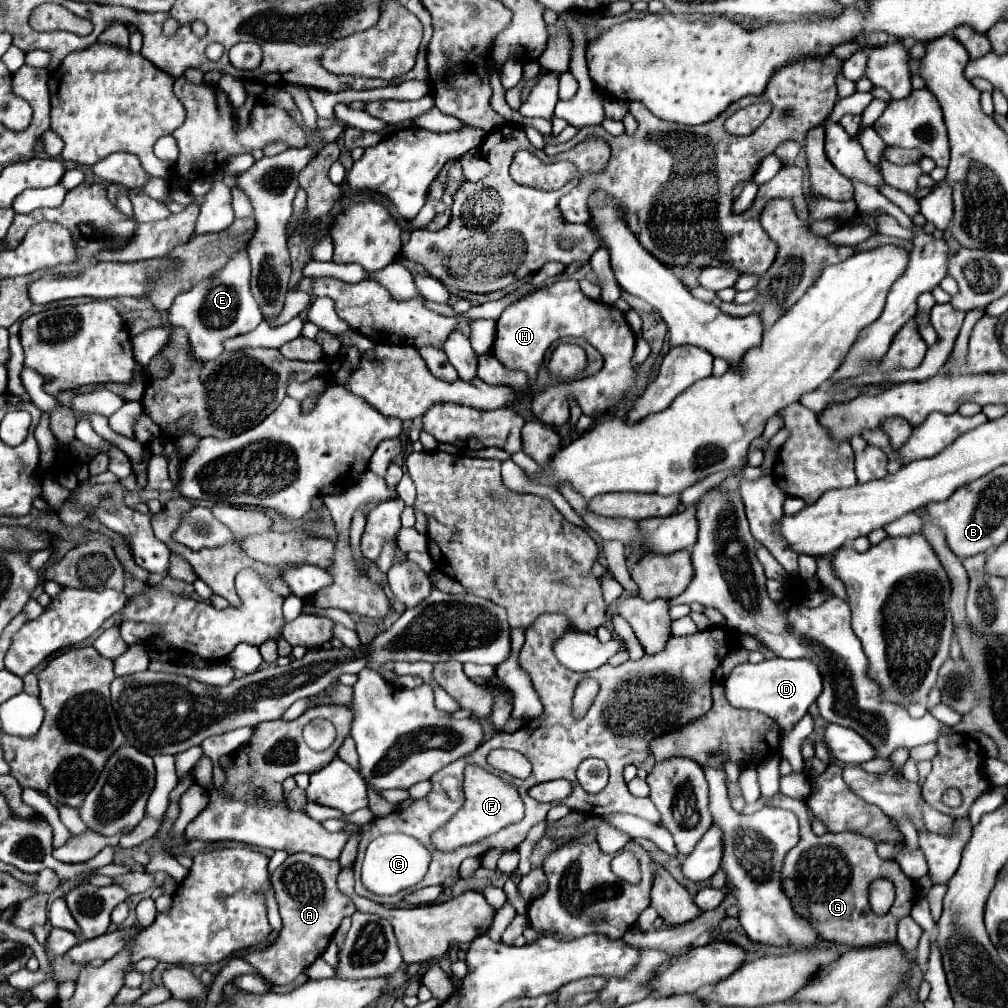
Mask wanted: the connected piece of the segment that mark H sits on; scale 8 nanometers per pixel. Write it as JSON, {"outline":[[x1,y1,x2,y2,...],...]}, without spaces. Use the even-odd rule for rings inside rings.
{"outline":[[562,279,552,285,546,285,542,289,536,289,528,297,520,299,518,303,504,309,504,313,498,319,498,331,496,341,490,349,498,361,512,371,524,371,528,375,528,385,532,387,532,413,538,421,562,427,568,423,568,397,574,395,582,411,590,417,602,417,610,409,614,409,630,389,638,385,640,379,640,367,632,363,634,355,634,331,630,329,626,315,616,309,614,305,598,303,594,299,588,299,576,279],[562,337,582,337,592,347,598,349,598,353,604,357,604,367,594,377,584,377,578,381,558,383,558,385,546,385,536,389,538,383,538,369,542,365,542,357,548,351,548,347,562,339]]}

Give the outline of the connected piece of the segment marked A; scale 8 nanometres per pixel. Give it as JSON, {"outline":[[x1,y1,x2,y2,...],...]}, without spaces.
{"outline":[[308,853,290,855,274,871,272,885,280,907,282,929,272,945,264,949,251,949,244,955,244,961,250,963,260,975,264,975,274,985,292,983,300,971,304,971,312,961,316,961,326,951,340,921,356,911,354,903,336,887,338,873,338,861,326,861,322,857,314,857]]}

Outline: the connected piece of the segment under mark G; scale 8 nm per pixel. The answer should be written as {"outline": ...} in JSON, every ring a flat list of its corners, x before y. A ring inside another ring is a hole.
{"outline":[[778,793,778,797,774,797,770,803,780,809,790,809,800,821,800,841,788,851,782,867,782,889,792,901,794,909,800,915,810,917,810,923,816,927,824,941,856,949,896,943,898,921,910,913,918,897,916,881,906,877,898,863,880,859,876,855,876,843,870,839,858,837,856,833,816,837,810,829,812,815,804,801],[878,877,888,877,896,885,896,901,886,915,876,915,868,903,868,887]]}

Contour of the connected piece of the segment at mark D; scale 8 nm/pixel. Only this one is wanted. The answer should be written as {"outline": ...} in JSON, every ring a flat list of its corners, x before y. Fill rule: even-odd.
{"outline":[[766,659,762,663,742,663,730,671,724,679,724,693,732,707,736,709,756,709,772,717,782,737,788,735,794,725,804,717,808,707,816,701,818,693,822,691,822,675,812,661,806,659]]}

